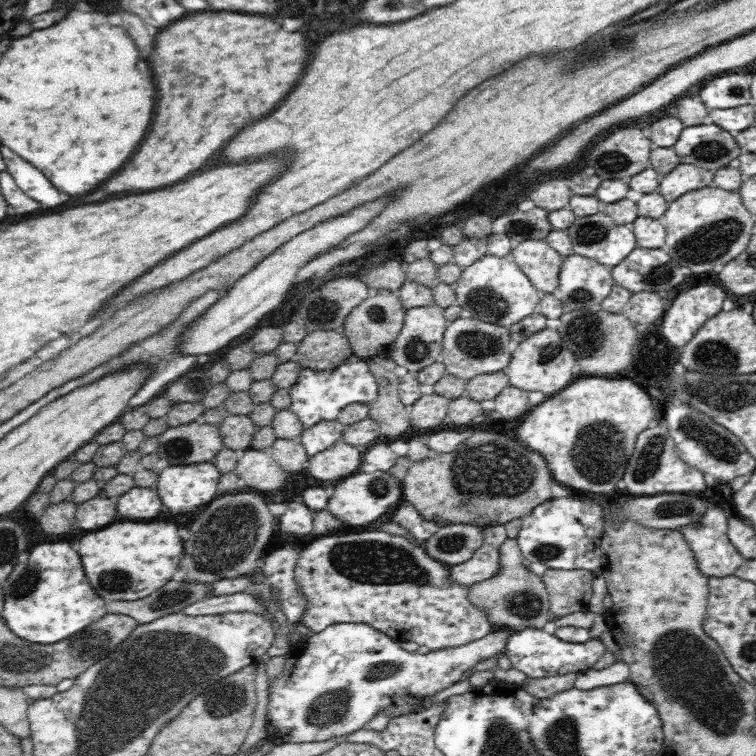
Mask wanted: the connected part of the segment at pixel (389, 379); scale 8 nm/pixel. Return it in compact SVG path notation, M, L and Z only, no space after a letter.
M382 356L372 357L366 360L368 366L376 377L378 386L377 398L368 404L368 414L378 424L378 430L386 436L394 437L404 433L411 426L406 405L399 397L399 381L396 376L396 364L392 358Z

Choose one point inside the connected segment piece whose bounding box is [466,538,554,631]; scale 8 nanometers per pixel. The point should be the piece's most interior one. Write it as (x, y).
(515, 596)

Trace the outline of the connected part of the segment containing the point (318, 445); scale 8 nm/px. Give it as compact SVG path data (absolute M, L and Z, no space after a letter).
M337 419L318 421L314 426L305 428L301 434L301 443L309 456L326 450L328 446L342 440L347 425Z

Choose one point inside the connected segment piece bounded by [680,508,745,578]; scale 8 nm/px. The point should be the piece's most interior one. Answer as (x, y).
(716, 555)

